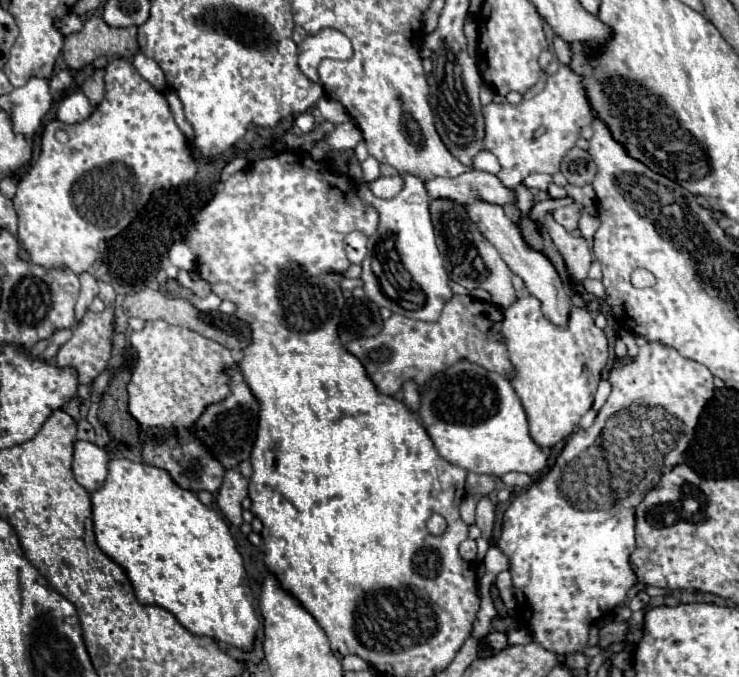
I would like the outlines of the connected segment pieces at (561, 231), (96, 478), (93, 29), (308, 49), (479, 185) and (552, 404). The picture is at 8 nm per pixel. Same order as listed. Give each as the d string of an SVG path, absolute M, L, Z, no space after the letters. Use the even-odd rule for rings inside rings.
M552 215L546 217L544 225L546 225L554 245L562 253L562 257L566 261L566 269L570 271L572 279L574 281L584 281L586 271L590 269L590 263L592 263L592 249L590 249L588 241L578 233L568 233L562 225L558 225L552 219Z
M76 441L72 471L76 481L88 493L94 493L104 485L108 475L108 461L110 461L108 453L98 445L88 441Z
M92 15L84 29L64 39L62 57L70 69L82 69L92 63L98 55L106 57L134 57L138 51L136 27L116 29L104 23L102 17Z
M322 29L318 35L306 37L300 45L298 45L298 65L302 69L302 73L310 79L320 83L318 79L318 63L326 57L330 59L348 59L352 55L352 45L350 39L344 35L344 43L342 43L342 35L336 29Z
M470 169L458 177L436 177L426 181L426 189L430 197L438 199L454 199L462 205L470 205L474 201L486 201L492 205L516 205L514 189L502 185L502 181L486 171Z
M532 295L518 297L504 309L498 337L502 335L506 337L510 361L516 369L512 387L528 413L530 435L542 449L548 449L566 439L580 417L592 407L602 369L608 363L608 339L604 331L596 327L586 307L572 307L566 327L558 327L542 315L538 299Z

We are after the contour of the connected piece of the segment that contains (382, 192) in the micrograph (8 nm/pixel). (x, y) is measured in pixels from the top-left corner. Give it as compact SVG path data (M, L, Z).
M396 175L396 177L378 177L374 183L368 185L370 191L380 197L380 199L390 199L394 197L400 189L402 189L402 179Z

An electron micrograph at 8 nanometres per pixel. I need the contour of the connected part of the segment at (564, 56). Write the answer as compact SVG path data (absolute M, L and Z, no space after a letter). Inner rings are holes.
M556 37L556 39L554 39L554 49L556 49L556 57L558 57L558 61L560 61L562 65L568 65L568 63L572 61L572 53L570 53L568 43L564 43L564 41L560 41L560 39Z

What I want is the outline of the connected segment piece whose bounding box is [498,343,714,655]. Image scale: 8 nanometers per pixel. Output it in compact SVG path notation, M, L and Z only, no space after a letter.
M660 343L642 345L634 361L616 365L608 379L612 383L612 393L594 425L572 433L550 473L518 495L502 517L498 549L510 561L516 601L522 611L524 607L528 609L526 619L532 625L534 641L556 655L586 649L590 625L624 603L628 589L638 583L628 563L636 547L634 507L660 481L664 467L672 469L682 461L684 451L694 439L698 419L714 395L714 375L708 367L684 359L676 349Z

